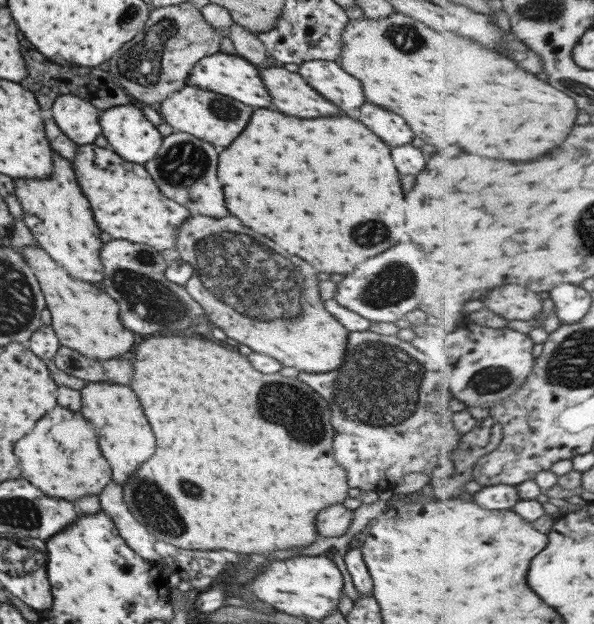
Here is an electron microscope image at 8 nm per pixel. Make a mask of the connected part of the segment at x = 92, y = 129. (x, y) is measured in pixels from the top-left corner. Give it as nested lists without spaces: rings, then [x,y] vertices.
[[[75,95],[57,97],[51,113],[59,129],[79,146],[93,144],[102,133],[99,109]]]

